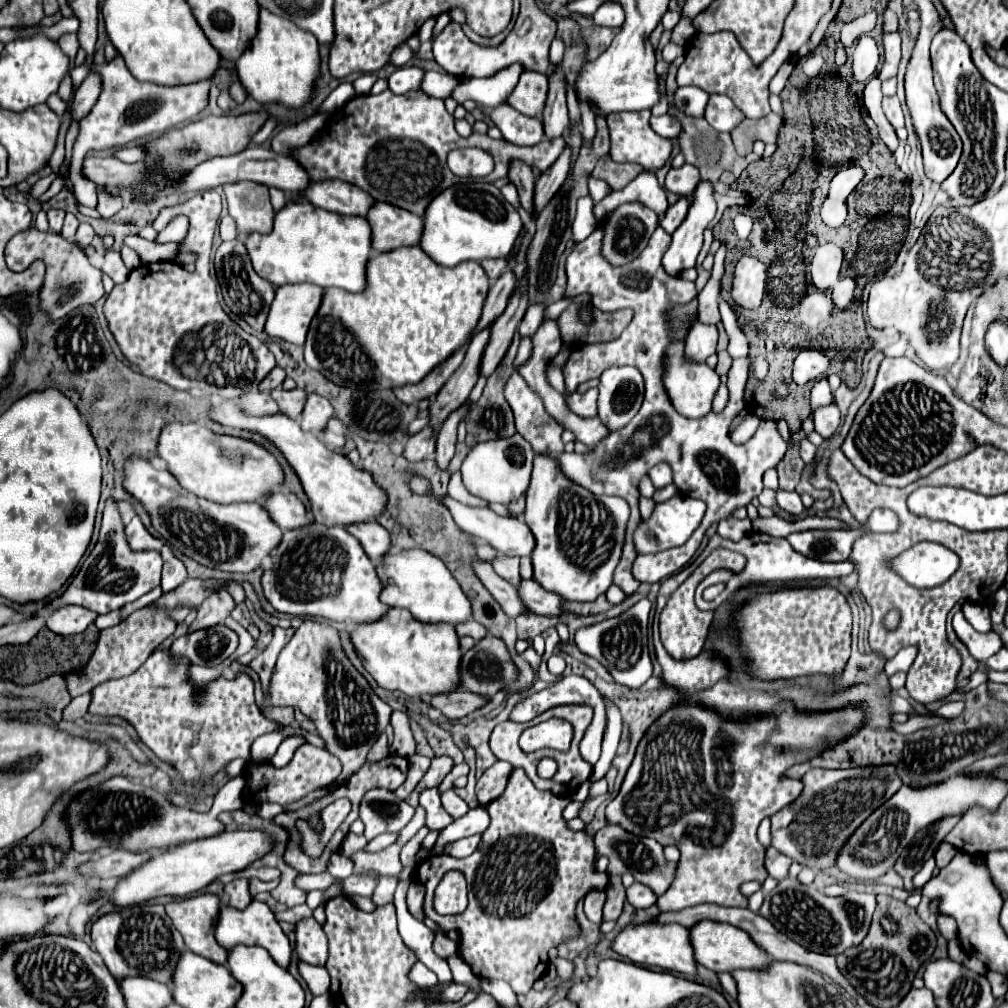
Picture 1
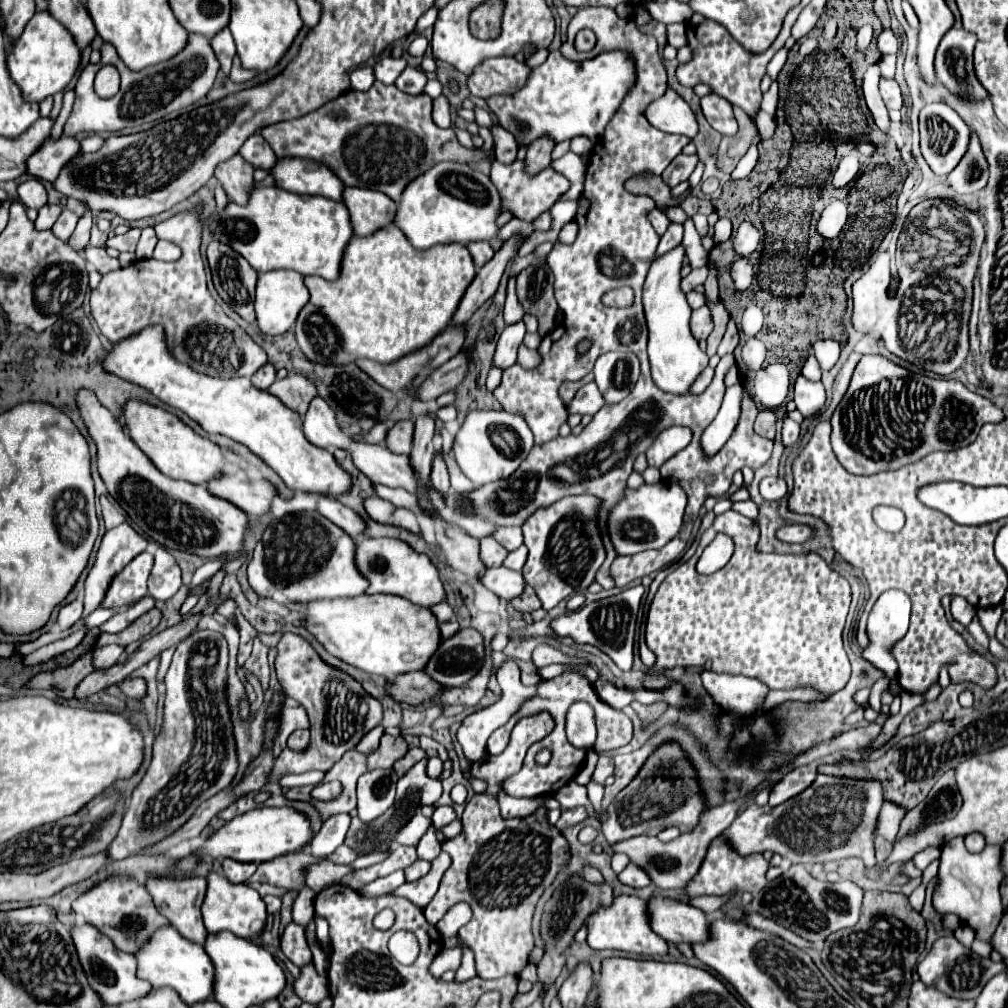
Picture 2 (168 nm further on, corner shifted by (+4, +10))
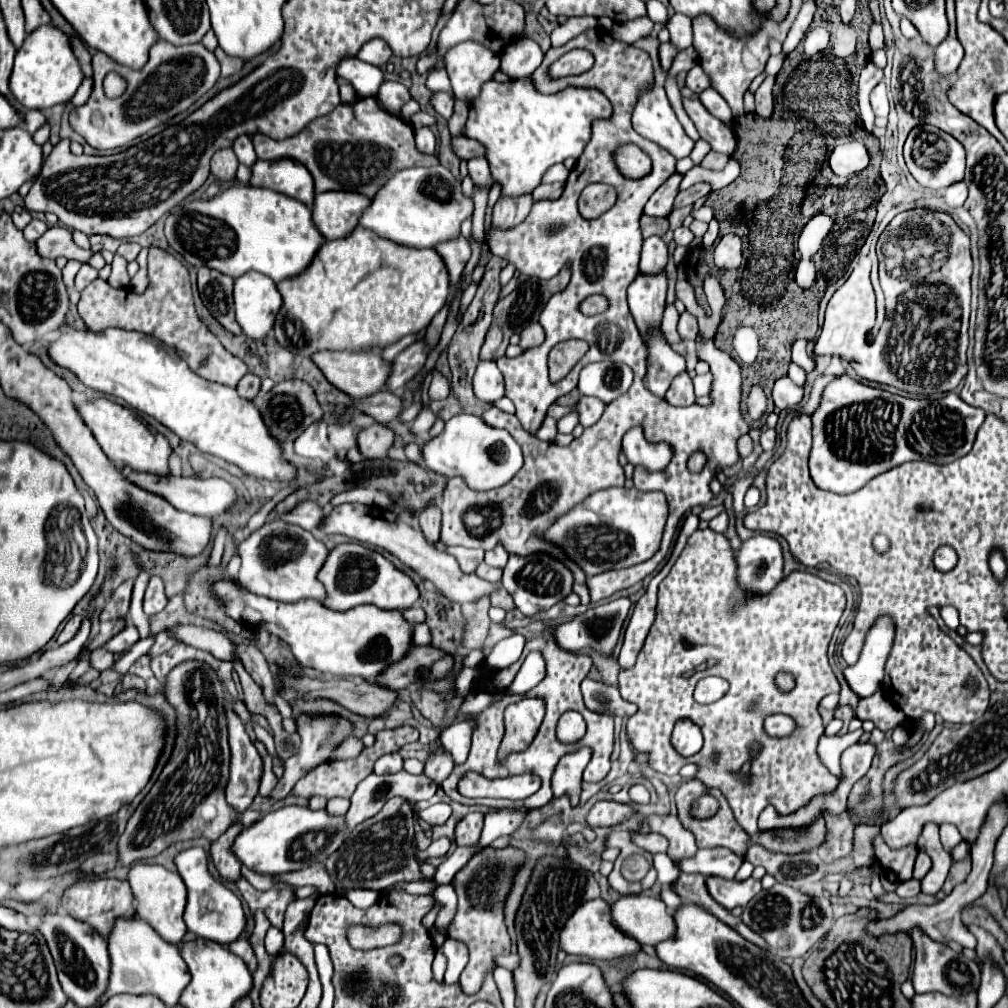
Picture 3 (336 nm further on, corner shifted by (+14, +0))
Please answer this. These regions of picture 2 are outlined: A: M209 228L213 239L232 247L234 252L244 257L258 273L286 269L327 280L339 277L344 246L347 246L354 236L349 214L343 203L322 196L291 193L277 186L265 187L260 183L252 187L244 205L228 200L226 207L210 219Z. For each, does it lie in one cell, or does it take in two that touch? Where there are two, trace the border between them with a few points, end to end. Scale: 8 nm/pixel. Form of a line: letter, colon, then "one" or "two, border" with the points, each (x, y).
A: one

